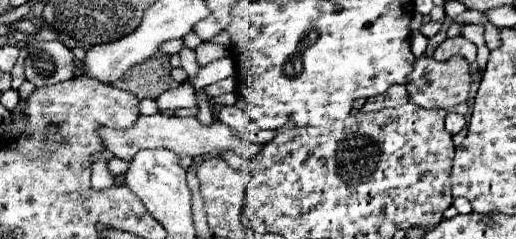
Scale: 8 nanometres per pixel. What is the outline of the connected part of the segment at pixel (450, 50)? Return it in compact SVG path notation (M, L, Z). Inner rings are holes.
M453 37L453 39L443 41L437 47L437 51L435 51L433 57L435 57L435 61L449 61L455 55L461 55L469 63L473 63L475 61L475 55L477 55L477 49L475 49L475 45L471 41L467 41L463 37Z

